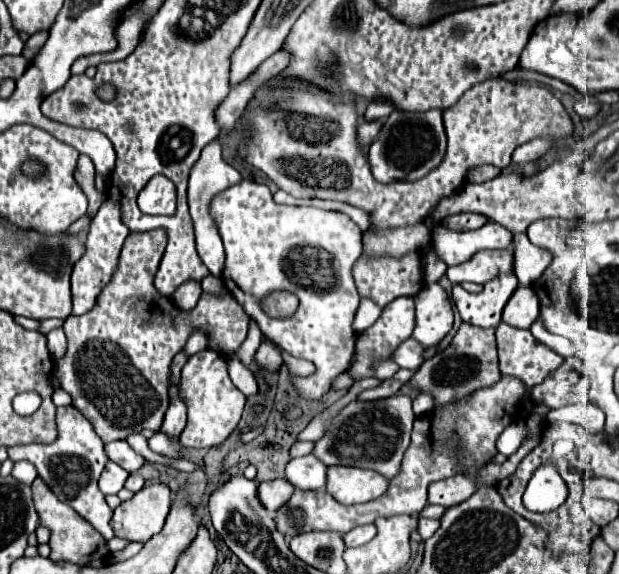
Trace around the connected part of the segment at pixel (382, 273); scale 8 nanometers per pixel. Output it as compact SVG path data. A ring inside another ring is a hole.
M417 250L393 258L393 256L381 256L381 258L371 258L371 256L361 256L353 264L353 278L355 286L361 298L369 298L377 302L379 308L385 308L391 300L399 296L415 296L423 288L423 268L421 268L421 254Z

